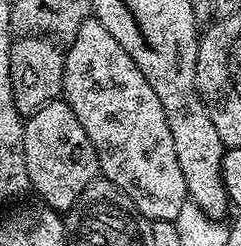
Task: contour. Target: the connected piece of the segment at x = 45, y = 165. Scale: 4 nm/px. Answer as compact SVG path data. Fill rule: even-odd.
M61 98L47 102L25 120L23 154L27 158L29 187L37 191L36 199L62 214L73 207L91 181L98 179L101 170L87 130L75 118L75 110Z

